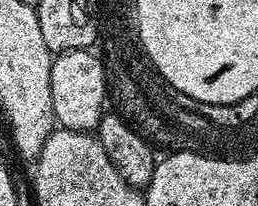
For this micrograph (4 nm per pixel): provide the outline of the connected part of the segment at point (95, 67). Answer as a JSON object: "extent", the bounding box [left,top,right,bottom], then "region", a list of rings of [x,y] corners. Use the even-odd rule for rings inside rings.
{"extent":[50,49,108,133],"region":[[[75,49],[53,56],[50,71],[50,99],[54,99],[54,115],[61,129],[86,133],[97,128],[106,112],[108,84],[104,78],[104,62],[92,49]]]}

